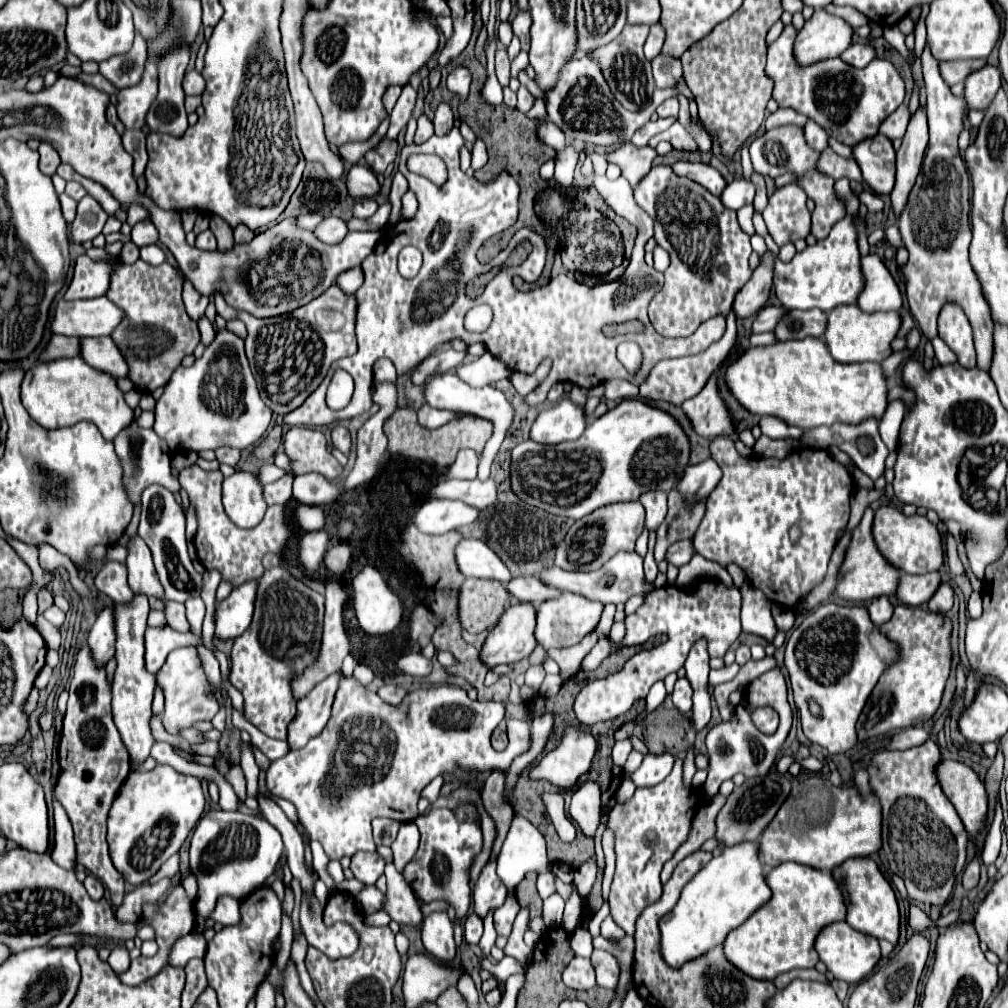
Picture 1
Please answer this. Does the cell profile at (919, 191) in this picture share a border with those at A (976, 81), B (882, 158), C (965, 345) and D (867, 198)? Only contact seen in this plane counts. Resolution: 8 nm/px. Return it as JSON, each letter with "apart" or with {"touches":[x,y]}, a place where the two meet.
{"A":{"touches":[966,101]},"B":"apart","C":{"touches":[968,322]},"D":"apart"}

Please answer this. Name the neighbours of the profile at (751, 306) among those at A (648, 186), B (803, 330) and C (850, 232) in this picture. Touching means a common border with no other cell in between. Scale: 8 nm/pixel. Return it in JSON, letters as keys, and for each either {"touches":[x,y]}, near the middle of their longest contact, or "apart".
{"A":{"touches":[739,289]},"B":"apart","C":{"touches":[773,273]}}

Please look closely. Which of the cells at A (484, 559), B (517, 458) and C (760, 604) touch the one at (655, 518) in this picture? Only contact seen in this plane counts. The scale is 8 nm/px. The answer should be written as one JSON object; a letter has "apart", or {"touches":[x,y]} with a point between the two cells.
{"A":"apart","B":{"touches":[652,490]},"C":"apart"}

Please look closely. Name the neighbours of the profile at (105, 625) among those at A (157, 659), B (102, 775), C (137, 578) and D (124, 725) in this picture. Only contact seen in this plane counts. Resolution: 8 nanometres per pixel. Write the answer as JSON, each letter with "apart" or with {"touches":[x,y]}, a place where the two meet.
{"A":"apart","B":{"touches":[93,656]},"C":"apart","D":{"touches":[114,629]}}

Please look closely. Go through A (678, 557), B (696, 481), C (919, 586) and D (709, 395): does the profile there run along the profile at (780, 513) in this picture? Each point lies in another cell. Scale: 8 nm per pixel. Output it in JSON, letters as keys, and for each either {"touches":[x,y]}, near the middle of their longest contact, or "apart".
{"A":{"touches":[692,545]},"B":{"touches":[720,477]},"C":"apart","D":{"touches":[723,435]}}

